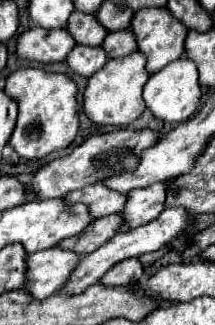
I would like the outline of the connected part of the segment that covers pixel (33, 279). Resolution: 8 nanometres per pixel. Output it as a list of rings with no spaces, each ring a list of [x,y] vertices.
[[[58,247],[26,255],[26,281],[22,289],[34,301],[44,301],[66,283],[80,259],[78,253],[62,251]]]

